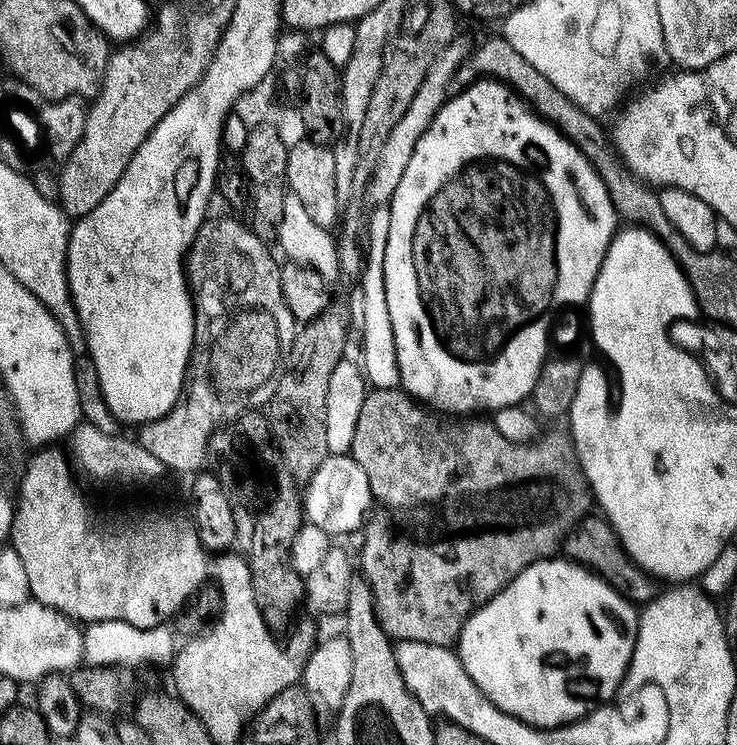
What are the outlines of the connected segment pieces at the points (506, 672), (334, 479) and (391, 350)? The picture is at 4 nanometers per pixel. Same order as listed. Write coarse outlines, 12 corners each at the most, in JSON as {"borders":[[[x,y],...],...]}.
{"borders":[[[539,560],[464,623],[500,711],[561,727],[629,675],[637,609]],[[330,454],[302,494],[307,523],[336,538],[363,529],[366,470]],[[390,207],[368,217],[360,283],[364,379],[395,388],[400,371],[386,306]]]}

